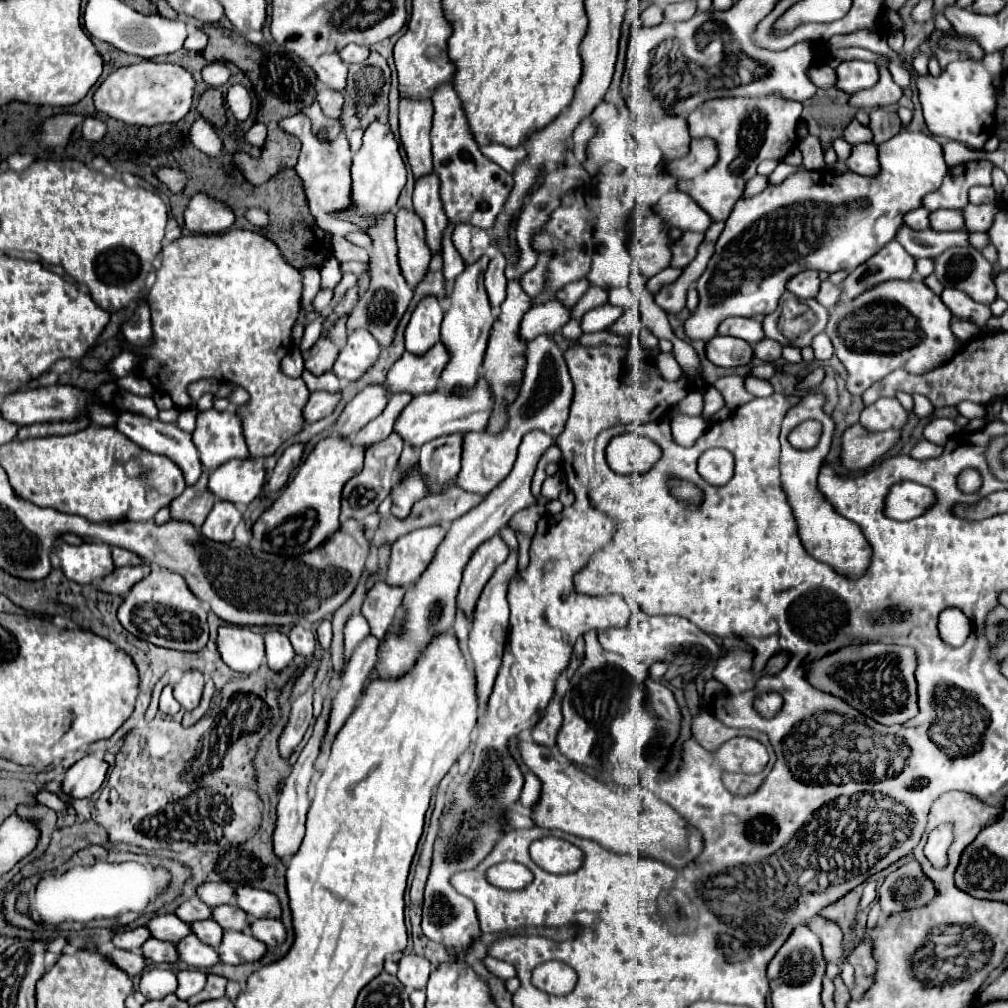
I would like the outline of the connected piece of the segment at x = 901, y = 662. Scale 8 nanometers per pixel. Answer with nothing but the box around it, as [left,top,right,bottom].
[809,644,917,724]

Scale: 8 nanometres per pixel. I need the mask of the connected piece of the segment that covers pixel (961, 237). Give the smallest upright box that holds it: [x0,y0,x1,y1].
[897,226,969,258]

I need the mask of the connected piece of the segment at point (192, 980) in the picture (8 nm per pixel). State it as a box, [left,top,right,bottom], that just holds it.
[175,970,207,1000]

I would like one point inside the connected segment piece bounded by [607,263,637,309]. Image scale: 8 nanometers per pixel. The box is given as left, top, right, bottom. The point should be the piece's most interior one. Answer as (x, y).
(619, 297)

